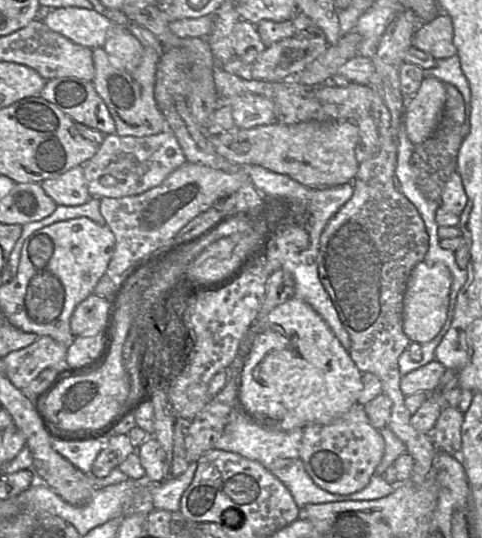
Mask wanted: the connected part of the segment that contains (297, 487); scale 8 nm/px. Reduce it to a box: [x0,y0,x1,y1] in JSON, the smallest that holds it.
[214,407,407,509]

